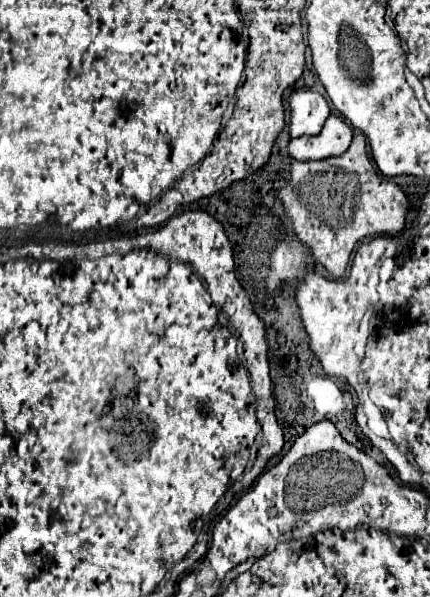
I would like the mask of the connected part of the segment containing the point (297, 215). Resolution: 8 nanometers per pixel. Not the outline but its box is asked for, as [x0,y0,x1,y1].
[278,134,408,278]

